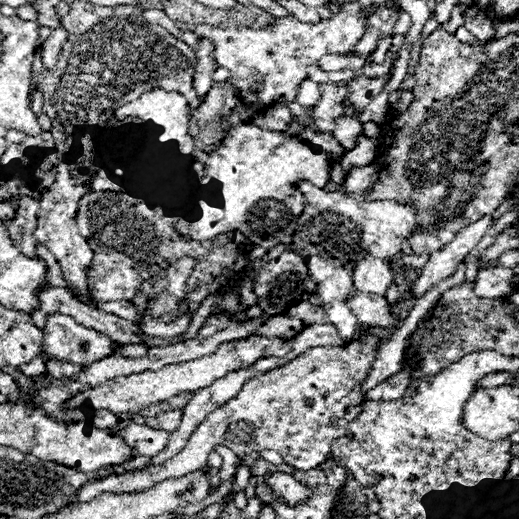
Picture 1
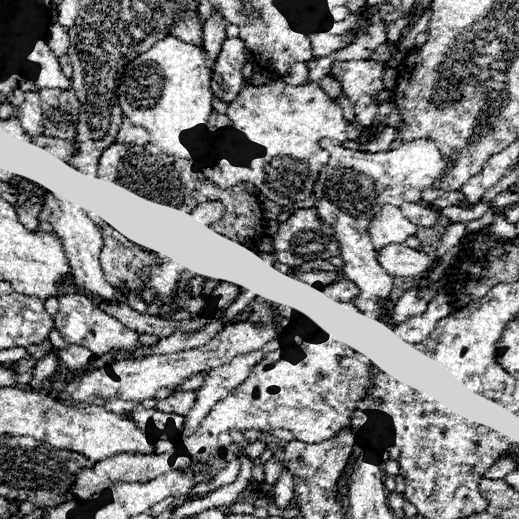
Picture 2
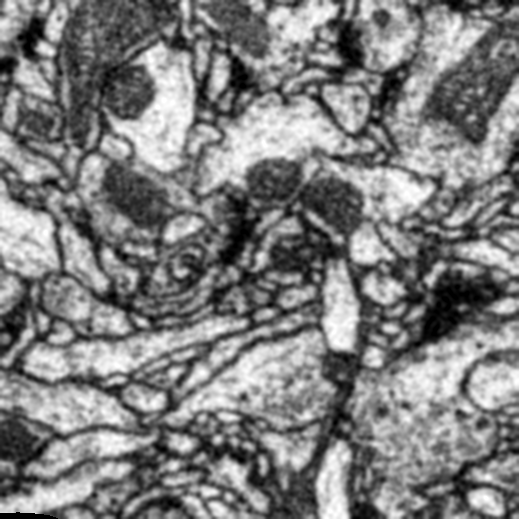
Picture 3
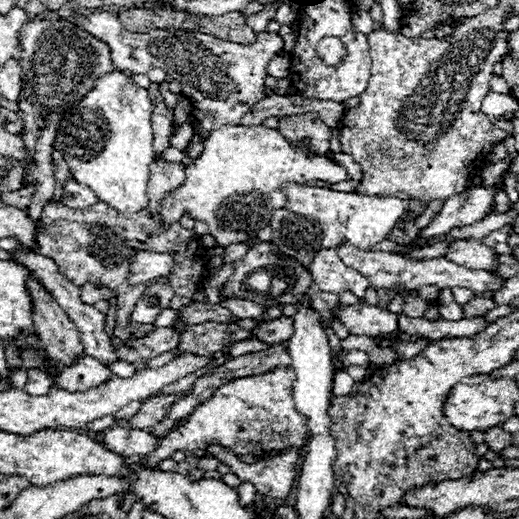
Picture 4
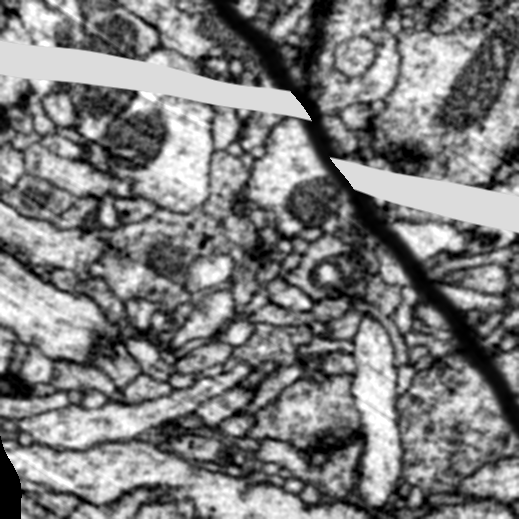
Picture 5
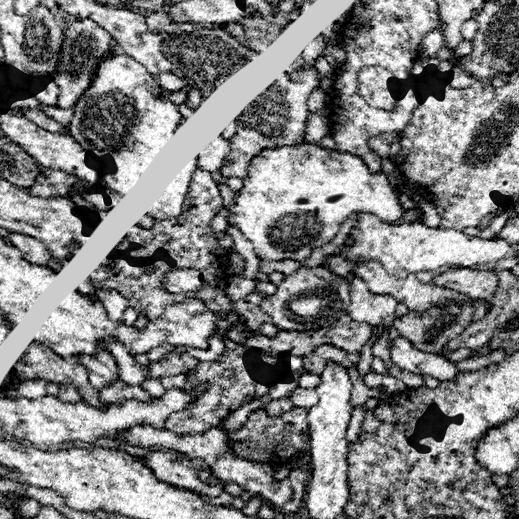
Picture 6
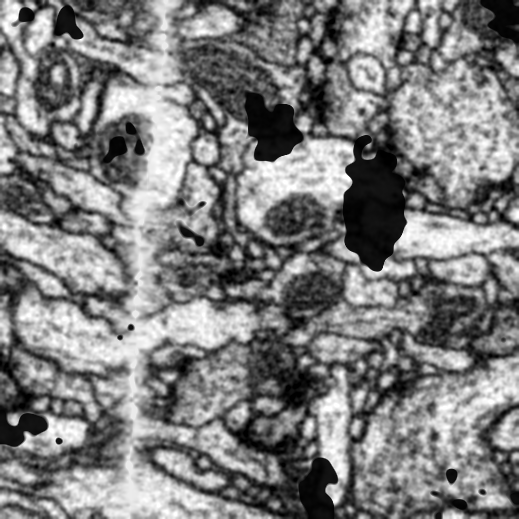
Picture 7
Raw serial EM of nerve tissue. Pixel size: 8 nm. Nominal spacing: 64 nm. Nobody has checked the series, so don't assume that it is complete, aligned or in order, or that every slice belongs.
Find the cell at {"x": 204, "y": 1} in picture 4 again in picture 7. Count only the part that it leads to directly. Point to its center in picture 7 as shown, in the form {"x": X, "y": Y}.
{"x": 213, "y": 21}

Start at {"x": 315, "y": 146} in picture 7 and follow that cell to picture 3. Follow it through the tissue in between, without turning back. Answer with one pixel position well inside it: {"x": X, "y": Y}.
{"x": 268, "y": 151}

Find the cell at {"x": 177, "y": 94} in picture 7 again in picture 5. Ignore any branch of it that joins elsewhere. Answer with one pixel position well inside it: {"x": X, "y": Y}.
{"x": 216, "y": 64}

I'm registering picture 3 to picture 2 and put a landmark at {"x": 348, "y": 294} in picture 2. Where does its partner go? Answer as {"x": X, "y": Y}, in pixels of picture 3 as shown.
{"x": 319, "y": 312}

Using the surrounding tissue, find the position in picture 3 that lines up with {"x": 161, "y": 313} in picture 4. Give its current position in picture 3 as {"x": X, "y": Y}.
{"x": 194, "y": 272}

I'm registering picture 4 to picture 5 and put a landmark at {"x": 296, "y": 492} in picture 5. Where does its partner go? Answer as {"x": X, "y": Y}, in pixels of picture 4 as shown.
{"x": 234, "y": 487}

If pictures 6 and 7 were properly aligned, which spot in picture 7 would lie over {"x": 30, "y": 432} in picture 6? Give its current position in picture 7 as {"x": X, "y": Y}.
{"x": 30, "y": 447}

